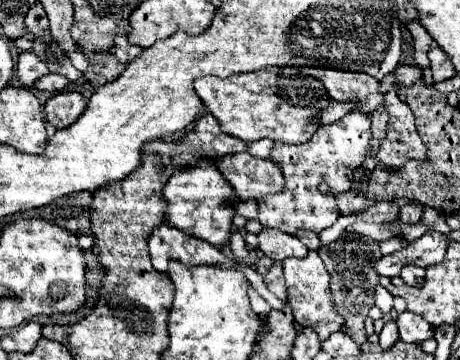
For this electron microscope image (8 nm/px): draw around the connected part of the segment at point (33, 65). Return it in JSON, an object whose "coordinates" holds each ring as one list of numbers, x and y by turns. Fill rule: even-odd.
{"coordinates":[[32,52,20,54,16,76,24,88,34,88,34,82,46,74,48,74,48,68,44,66,44,62,40,58,36,58,36,54,32,54]]}

